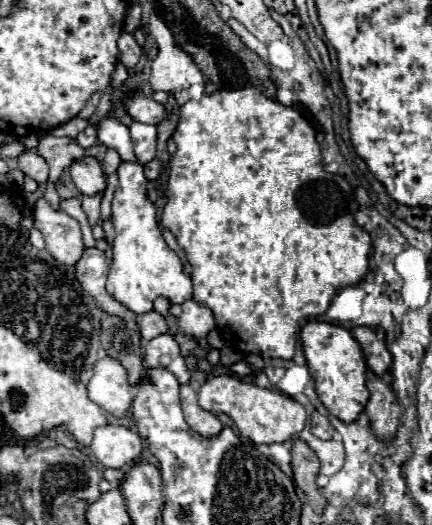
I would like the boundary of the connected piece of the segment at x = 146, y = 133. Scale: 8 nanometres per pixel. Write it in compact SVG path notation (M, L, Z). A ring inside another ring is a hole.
M132 123L130 125L130 139L136 153L136 163L146 165L156 157L156 125L146 123Z

